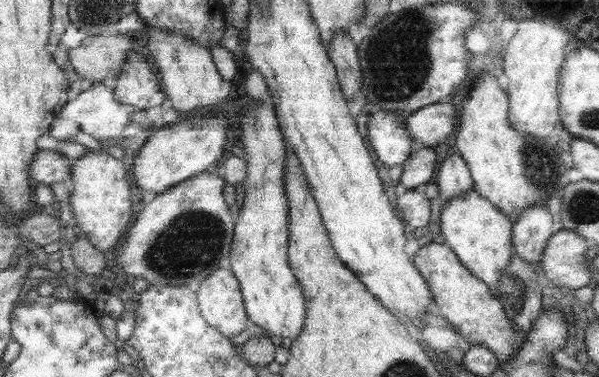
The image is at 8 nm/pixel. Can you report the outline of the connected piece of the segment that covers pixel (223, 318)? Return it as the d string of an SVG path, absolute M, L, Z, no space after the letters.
M233 269L216 271L196 293L201 315L223 335L237 337L249 328L242 284Z

